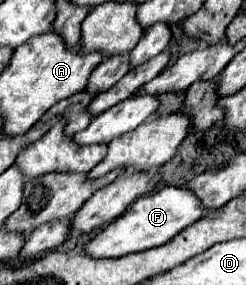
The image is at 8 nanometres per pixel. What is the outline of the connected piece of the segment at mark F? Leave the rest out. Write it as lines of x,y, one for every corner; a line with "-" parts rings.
166,185
150,195
136,199
130,205
130,211
126,209
118,219
114,219
100,233
96,233
82,247
80,253
94,257
94,259
116,259
116,257
124,257
128,253
154,249
154,247
168,243
174,235
178,235
184,227
192,225
198,219
202,219
202,207
200,207
198,197
184,187

